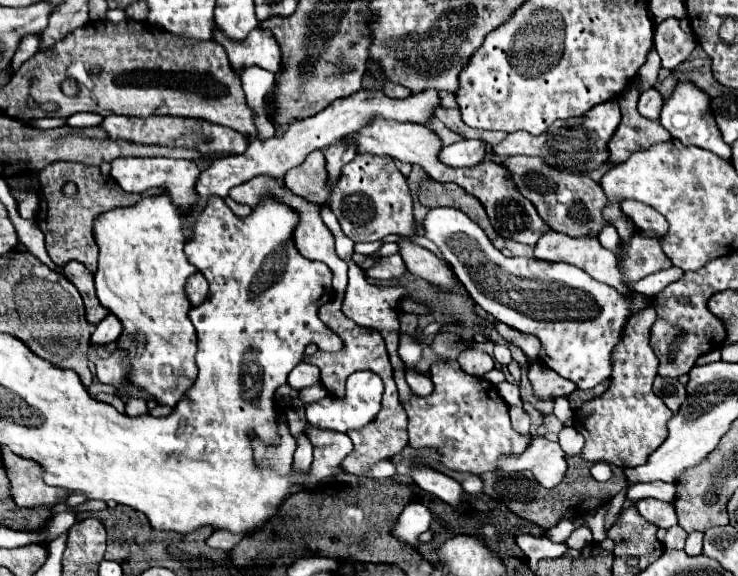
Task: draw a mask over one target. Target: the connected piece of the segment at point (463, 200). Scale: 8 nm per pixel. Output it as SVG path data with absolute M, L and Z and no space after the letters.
M425 178L421 182L421 190L419 190L419 202L427 208L435 208L435 206L451 206L457 208L461 212L465 212L473 222L477 222L485 234L491 238L491 242L497 238L497 232L493 230L485 208L481 206L481 202L467 194L461 186L457 184L439 184L433 178Z

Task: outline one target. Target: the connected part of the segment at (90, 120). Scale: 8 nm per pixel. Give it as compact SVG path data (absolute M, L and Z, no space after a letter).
M73 114L69 116L67 124L69 126L75 126L75 128L85 128L85 126L99 126L103 122L103 116L99 114Z

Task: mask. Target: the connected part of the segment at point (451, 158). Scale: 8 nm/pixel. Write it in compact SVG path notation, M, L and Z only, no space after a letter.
M463 139L461 142L445 146L439 154L441 162L447 166L474 166L485 158L487 144L479 139Z

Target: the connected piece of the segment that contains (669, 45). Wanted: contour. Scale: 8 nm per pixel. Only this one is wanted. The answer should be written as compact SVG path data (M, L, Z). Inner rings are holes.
M665 18L661 24L655 28L655 50L661 54L661 66L673 70L679 66L683 60L689 58L693 48L695 38L693 34L687 34L679 28L677 18Z

